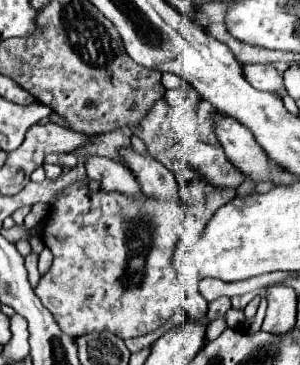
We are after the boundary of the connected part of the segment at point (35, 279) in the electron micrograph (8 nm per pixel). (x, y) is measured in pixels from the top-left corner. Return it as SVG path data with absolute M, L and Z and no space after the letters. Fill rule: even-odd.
M31 252L28 256L26 256L24 259L24 265L28 272L29 281L32 287L35 288L41 277L38 266L36 264L36 254Z

